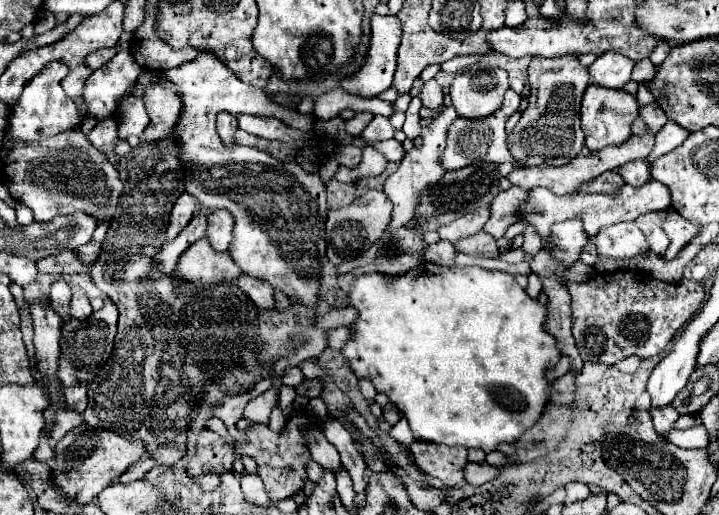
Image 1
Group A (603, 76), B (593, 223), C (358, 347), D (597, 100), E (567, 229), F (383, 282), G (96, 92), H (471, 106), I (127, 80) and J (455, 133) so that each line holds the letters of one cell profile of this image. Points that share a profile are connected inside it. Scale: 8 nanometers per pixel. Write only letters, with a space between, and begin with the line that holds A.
A
B
C F
D
E
G I
H
J

